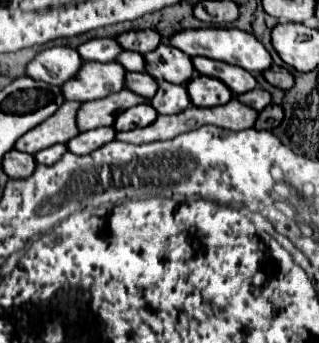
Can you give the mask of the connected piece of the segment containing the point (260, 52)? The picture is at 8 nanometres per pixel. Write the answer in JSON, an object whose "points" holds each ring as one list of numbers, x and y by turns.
{"points":[[201,28,201,30,181,30,177,32,173,38,169,38,171,44,179,50,183,50,185,54,193,56,205,56,205,58,213,58,213,60,221,60,227,64,235,64,241,66,249,72,263,72,273,64,271,54,267,52,267,48,249,32,243,32,239,28]]}

